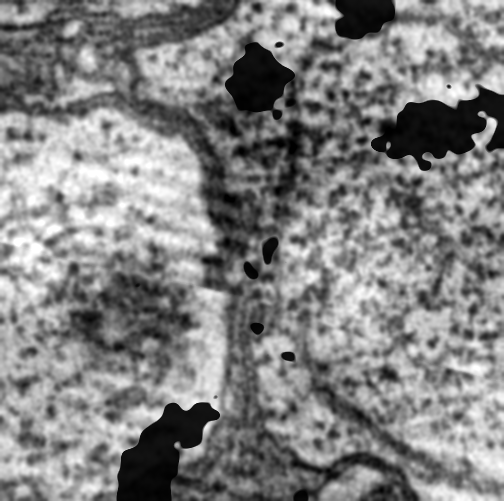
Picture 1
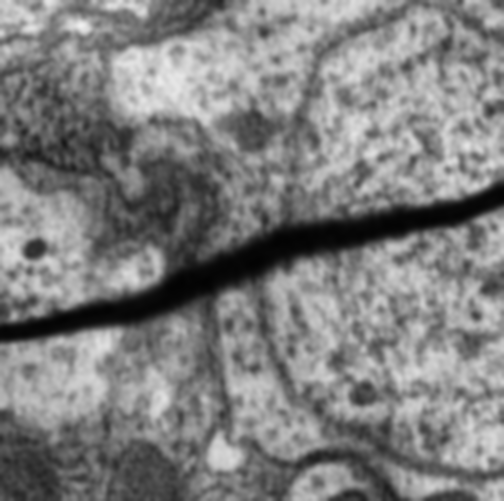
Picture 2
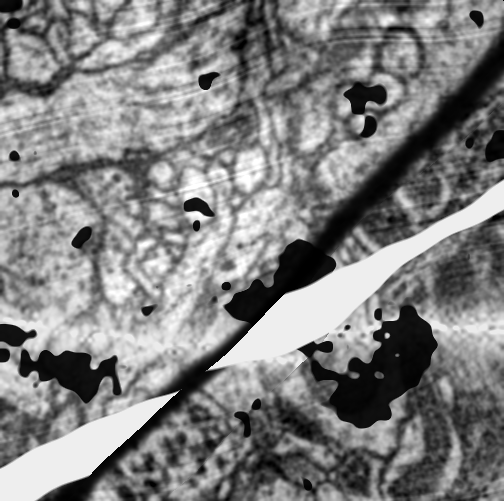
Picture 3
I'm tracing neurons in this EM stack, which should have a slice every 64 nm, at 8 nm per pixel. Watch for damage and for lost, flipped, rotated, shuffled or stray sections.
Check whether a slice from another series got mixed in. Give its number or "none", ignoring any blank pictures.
3

